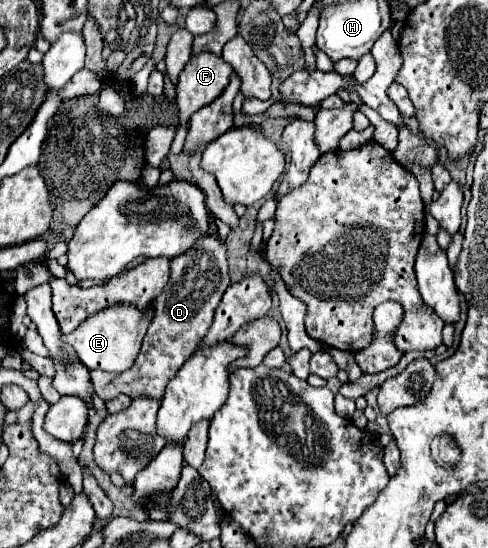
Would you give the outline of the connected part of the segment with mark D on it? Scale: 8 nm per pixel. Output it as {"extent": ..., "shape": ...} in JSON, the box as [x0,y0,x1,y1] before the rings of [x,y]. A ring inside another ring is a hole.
{"extent":[91,233,231,401],"shape":[[[217,233],[205,235],[197,239],[189,251],[173,257],[169,267],[169,283],[165,285],[165,291],[155,299],[155,317],[143,339],[143,347],[135,359],[135,365],[117,375],[97,369],[91,371],[93,389],[103,401],[111,401],[119,393],[129,397],[147,395],[161,399],[169,379],[179,371],[181,363],[195,353],[213,323],[215,309],[231,283],[227,273],[227,245],[219,239]]]}

